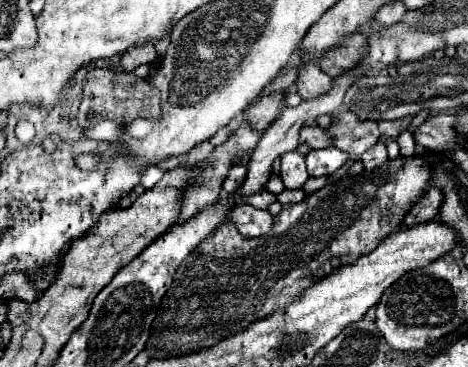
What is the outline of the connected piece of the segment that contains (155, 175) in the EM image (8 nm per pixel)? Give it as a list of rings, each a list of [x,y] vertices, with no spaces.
[[[149,166],[149,168],[143,172],[143,186],[149,190],[149,188],[153,188],[161,178],[163,178],[163,170],[157,168],[157,166]]]

